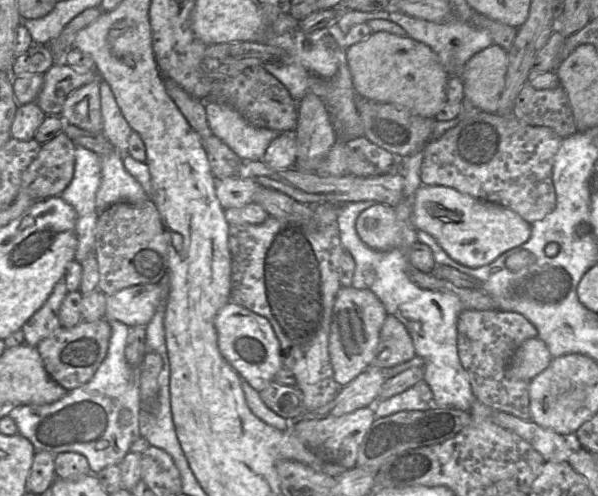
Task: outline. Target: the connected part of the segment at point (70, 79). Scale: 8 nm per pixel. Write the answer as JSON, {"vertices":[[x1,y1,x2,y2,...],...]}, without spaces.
{"vertices":[[64,62,54,63,43,74,43,85,35,103,47,116,60,116,63,104,72,92,100,80,95,68,79,70]]}

